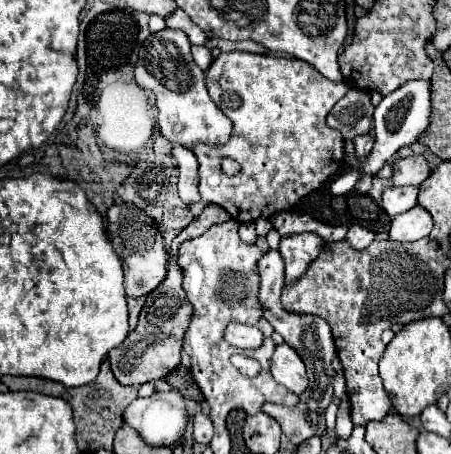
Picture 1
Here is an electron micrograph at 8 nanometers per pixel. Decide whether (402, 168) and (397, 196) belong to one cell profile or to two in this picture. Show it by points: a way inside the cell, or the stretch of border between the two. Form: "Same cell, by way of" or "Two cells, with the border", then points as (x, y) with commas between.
Two cells, with the border (392, 184), (395, 184), (397, 187), (402, 187), (405, 185), (420, 186)

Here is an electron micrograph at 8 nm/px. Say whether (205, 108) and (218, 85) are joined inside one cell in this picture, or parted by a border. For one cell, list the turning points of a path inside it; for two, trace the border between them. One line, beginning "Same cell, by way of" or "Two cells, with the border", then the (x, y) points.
Two cells, with the border (226, 142), (231, 136), (232, 123), (211, 99), (206, 86), (206, 72)

